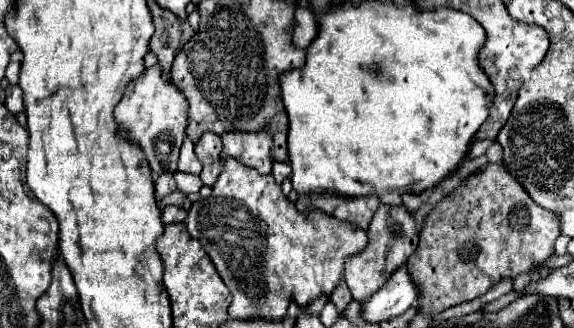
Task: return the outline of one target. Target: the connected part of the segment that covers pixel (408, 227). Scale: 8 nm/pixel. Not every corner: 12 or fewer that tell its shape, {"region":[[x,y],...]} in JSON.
{"region":[[379,204],[369,244],[345,260],[345,282],[363,302],[419,244],[405,206]]}

